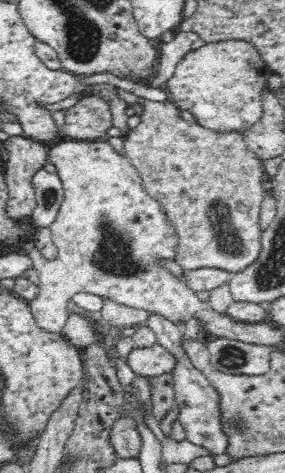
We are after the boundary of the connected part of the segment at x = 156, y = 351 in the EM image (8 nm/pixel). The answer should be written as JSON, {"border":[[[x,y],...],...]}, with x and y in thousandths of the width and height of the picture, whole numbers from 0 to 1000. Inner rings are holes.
{"border":[[[551,723],[516,736],[474,732],[453,744],[442,767],[474,793],[544,797],[604,786],[614,778],[614,751]]]}

